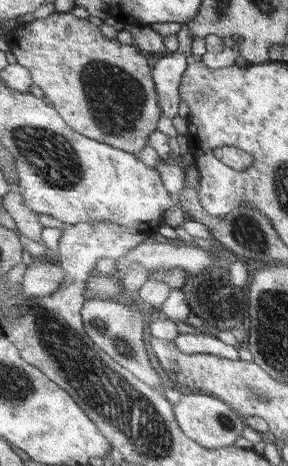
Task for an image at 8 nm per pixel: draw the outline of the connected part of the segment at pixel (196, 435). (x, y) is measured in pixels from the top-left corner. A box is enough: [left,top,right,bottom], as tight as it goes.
[174,393,246,450]

